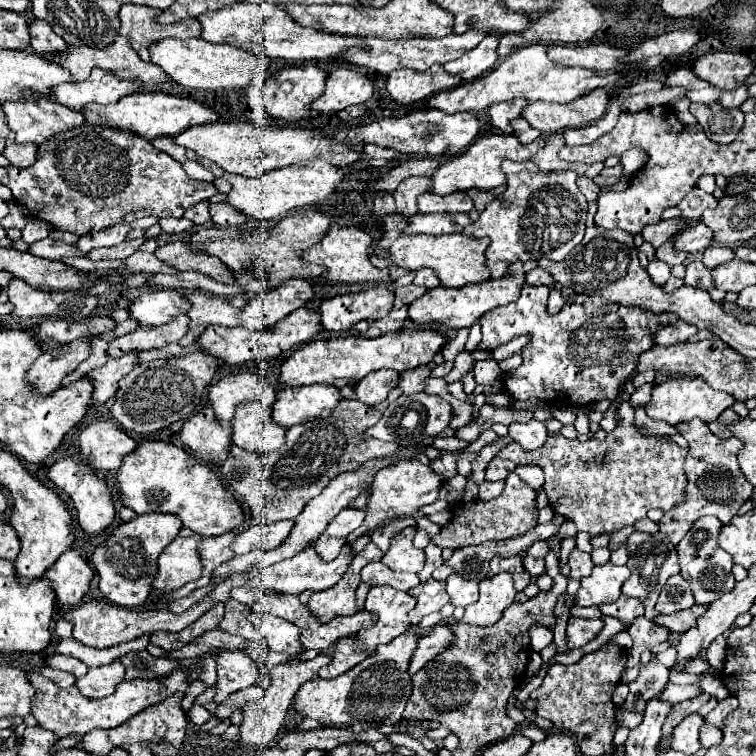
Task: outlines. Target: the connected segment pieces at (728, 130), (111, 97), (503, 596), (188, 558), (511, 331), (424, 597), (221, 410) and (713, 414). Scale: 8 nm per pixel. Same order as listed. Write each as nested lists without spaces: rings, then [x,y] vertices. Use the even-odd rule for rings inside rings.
[[[719,102],[713,104],[691,104],[691,114],[703,126],[705,134],[719,144],[729,144],[735,140],[743,126],[743,112],[739,108],[725,108]]]
[[[93,68],[91,76],[83,82],[57,84],[57,88],[53,88],[51,100],[63,106],[69,106],[73,110],[81,110],[85,104],[91,104],[91,102],[113,104],[119,98],[137,90],[141,90],[141,84],[137,82],[133,84],[131,80],[121,80],[111,72]]]
[[[497,574],[479,584],[479,600],[465,608],[465,616],[461,622],[471,626],[491,626],[495,624],[503,610],[513,604],[517,590],[513,588],[513,580],[509,574]]]
[[[177,536],[159,556],[159,572],[153,580],[153,588],[163,592],[173,592],[187,582],[201,578],[203,564],[197,552],[197,544],[201,544],[203,536]]]
[[[523,284],[515,302],[495,308],[481,318],[481,350],[495,348],[523,334],[531,336],[529,344],[521,350],[521,366],[505,374],[505,390],[515,400],[539,398],[571,406],[615,400],[619,384],[633,374],[639,355],[653,346],[651,334],[669,324],[667,312],[661,312],[665,314],[661,318],[661,314],[601,300],[599,296],[589,296],[583,304],[565,302],[563,310],[553,316],[547,312],[547,302],[547,286]],[[605,368],[617,368],[621,372],[605,372]]]
[[[427,580],[421,582],[417,588],[409,590],[411,596],[417,598],[417,604],[413,610],[409,612],[409,619],[412,625],[418,625],[423,616],[437,612],[441,606],[445,606],[449,602],[449,594],[446,590],[446,582],[437,580]]]
[[[253,372],[229,374],[209,388],[209,402],[217,420],[231,420],[239,404],[253,400],[259,400],[271,409],[275,402],[275,390]]]
[[[673,378],[667,382],[661,382],[653,388],[653,398],[645,406],[645,412],[653,420],[663,420],[671,426],[677,426],[681,422],[689,422],[693,418],[699,418],[703,422],[713,422],[719,418],[719,414],[733,406],[735,398],[725,392],[715,392],[705,380],[701,378]]]

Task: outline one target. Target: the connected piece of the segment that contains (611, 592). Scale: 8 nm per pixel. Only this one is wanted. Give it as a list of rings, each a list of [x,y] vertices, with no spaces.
[[[611,562],[595,566],[593,574],[581,580],[581,588],[575,596],[577,606],[599,606],[615,602],[621,596],[621,586],[629,578],[627,566],[615,566]]]

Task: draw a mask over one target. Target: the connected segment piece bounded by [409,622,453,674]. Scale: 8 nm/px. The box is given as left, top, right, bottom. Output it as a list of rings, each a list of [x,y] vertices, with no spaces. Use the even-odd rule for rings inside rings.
[[[445,622],[445,624],[433,626],[433,630],[425,634],[417,644],[409,664],[409,674],[419,672],[425,664],[429,664],[429,660],[433,660],[433,656],[439,656],[445,648],[449,648],[449,644],[453,644],[451,624]]]

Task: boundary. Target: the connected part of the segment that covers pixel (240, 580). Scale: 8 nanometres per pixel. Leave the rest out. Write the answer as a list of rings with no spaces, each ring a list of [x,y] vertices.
[[[233,574],[229,576],[225,582],[217,584],[203,600],[199,600],[197,604],[193,604],[189,610],[181,612],[181,614],[173,614],[167,608],[165,610],[129,610],[123,606],[115,606],[111,602],[103,602],[103,600],[87,600],[81,602],[77,608],[69,608],[63,612],[63,618],[69,620],[73,624],[73,638],[85,646],[93,646],[93,648],[109,648],[109,646],[117,646],[121,642],[133,640],[141,634],[153,634],[157,630],[169,630],[169,632],[179,632],[183,628],[187,628],[189,624],[193,624],[199,616],[203,616],[215,602],[227,602],[231,596],[231,588],[235,586],[247,586],[247,578],[241,574]]]

